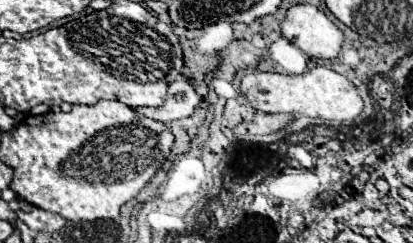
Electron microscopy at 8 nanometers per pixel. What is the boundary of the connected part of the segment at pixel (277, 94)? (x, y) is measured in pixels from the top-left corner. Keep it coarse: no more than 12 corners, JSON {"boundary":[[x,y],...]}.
{"boundary":[[326,65],[302,75],[248,73],[240,91],[262,113],[324,123],[364,109]]}

